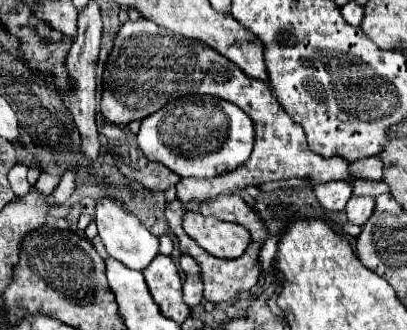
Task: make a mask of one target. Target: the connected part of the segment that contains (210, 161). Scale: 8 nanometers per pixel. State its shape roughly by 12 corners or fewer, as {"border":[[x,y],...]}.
{"border":[[191,95],[141,121],[149,161],[217,177],[249,159],[253,121]]}

